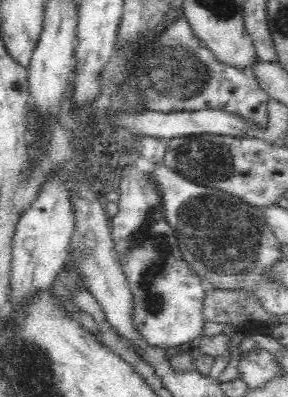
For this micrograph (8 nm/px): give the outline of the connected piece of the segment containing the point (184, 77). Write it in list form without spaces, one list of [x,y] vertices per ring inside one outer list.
[[[176,16],[163,32],[157,36],[149,36],[145,44],[141,42],[128,52],[125,69],[129,68],[129,80],[137,84],[137,100],[145,104],[149,110],[157,112],[198,111],[203,109],[223,110],[235,114],[245,120],[256,122],[262,130],[267,126],[267,101],[270,96],[261,89],[259,81],[252,70],[240,70],[222,64],[209,50],[209,47],[193,32],[190,22]]]

